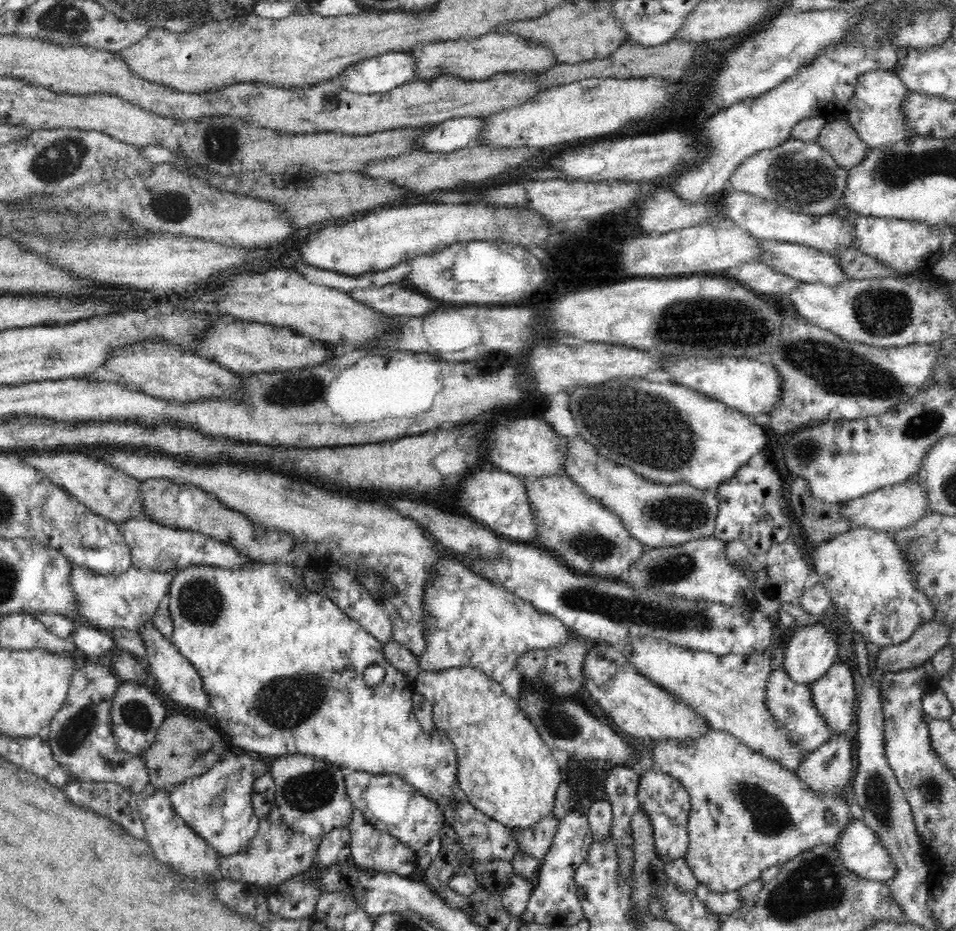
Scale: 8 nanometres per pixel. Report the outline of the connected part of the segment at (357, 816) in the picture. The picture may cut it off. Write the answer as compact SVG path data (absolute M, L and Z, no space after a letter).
M355 808L353 818L347 826L350 831L350 861L356 863L360 868L370 868L374 871L386 871L408 877L418 870L418 854L410 846L401 842L393 834L378 829L366 819L362 810Z

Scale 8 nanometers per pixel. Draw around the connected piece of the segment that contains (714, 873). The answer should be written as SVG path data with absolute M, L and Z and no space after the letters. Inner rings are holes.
M709 729L702 734L683 739L644 735L638 737L636 746L640 748L640 752L650 754L654 771L679 780L689 793L689 848L685 858L697 880L710 885L716 891L738 890L748 882L760 879L762 872L776 866L780 861L788 862L814 846L833 846L838 840L838 833L852 818L845 800L814 797L788 768L721 730Z

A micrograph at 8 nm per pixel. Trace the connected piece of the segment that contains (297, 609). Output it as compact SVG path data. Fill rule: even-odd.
M248 559L239 565L226 565L225 567L212 565L212 563L194 563L193 565L187 566L184 570L179 570L175 574L175 578L171 583L171 587L169 590L169 595L167 597L167 603L170 607L170 611L172 611L172 617L174 617L174 636L172 636L172 641L176 643L176 646L192 661L192 664L198 670L198 673L202 675L202 680L204 683L204 688L209 696L209 706L214 709L214 716L216 716L216 720L218 720L218 726L228 734L231 738L231 741L234 742L236 746L240 746L240 748L244 748L247 751L252 751L257 754L265 754L275 757L281 757L284 755L293 755L293 754L310 754L316 755L318 758L330 759L330 762L341 765L345 768L346 771L362 771L366 773L387 773L390 775L394 775L396 777L402 778L405 782L412 787L417 793L422 795L422 797L428 798L428 800L434 802L438 805L442 810L446 808L458 808L460 804L462 804L462 796L460 794L464 794L465 791L461 788L461 775L460 775L460 755L458 755L458 747L456 747L456 743L454 743L454 739L448 736L448 731L446 731L446 727L442 727L442 725L438 725L438 723L433 723L431 729L426 731L426 727L420 723L418 717L414 714L413 707L413 693L416 691L416 681L412 679L412 677L408 677L408 673L406 671L401 671L398 667L394 667L392 663L387 661L385 654L383 653L382 643L374 636L371 635L368 631L364 630L364 627L359 623L347 617L338 605L334 603L327 594L323 592L310 592L304 583L304 567L302 565L298 565L298 563L288 562L288 561L270 561L270 562L262 562L254 559ZM373 664L381 664L386 668L386 678L384 682L380 686L366 686L364 684L363 672L365 668Z

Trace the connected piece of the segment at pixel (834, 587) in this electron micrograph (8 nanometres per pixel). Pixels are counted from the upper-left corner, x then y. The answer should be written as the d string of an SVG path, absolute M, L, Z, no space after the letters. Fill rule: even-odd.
M856 528L837 534L816 544L814 548L814 572L818 574L818 582L826 585L833 602L842 608L848 617L850 626L862 634L866 643L879 647L897 645L914 636L914 632L922 624L934 620L934 609L908 575L908 565L903 556L895 548L888 533L878 532L870 528Z

